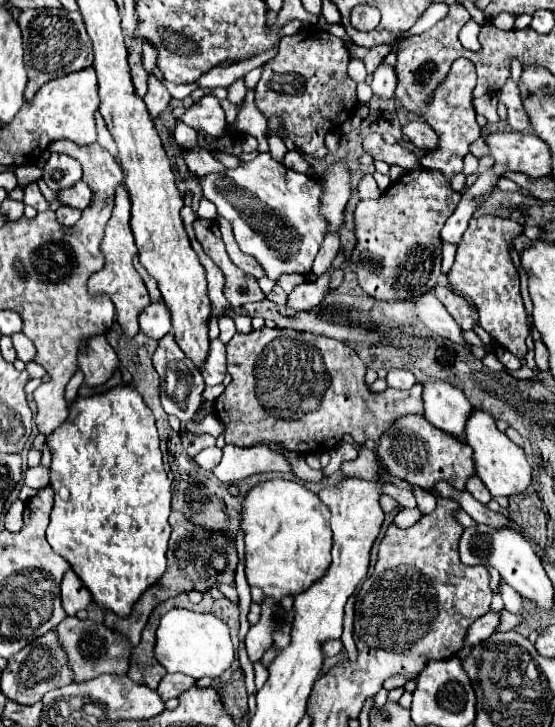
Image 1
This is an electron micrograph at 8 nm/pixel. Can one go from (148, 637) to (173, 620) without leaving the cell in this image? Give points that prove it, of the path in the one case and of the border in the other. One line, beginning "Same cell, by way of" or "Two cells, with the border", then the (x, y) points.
Two cells, with the border (160, 663), (156, 661), (154, 647), (156, 644), (156, 631), (161, 618), (169, 610), (174, 610), (175, 608), (184, 608), (200, 613)

